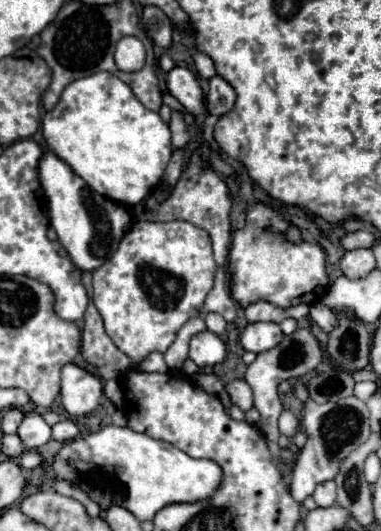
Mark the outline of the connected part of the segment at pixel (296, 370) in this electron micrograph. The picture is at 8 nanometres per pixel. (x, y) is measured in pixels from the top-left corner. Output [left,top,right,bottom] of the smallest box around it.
[245,329,321,457]

